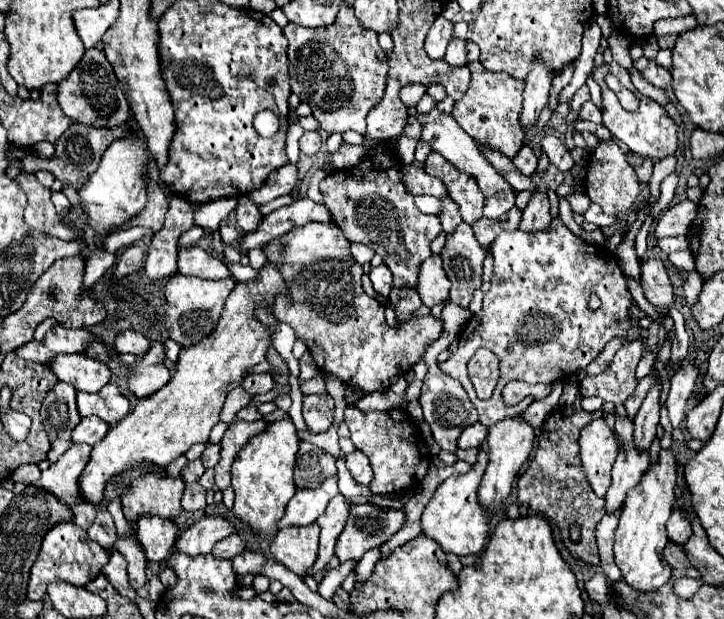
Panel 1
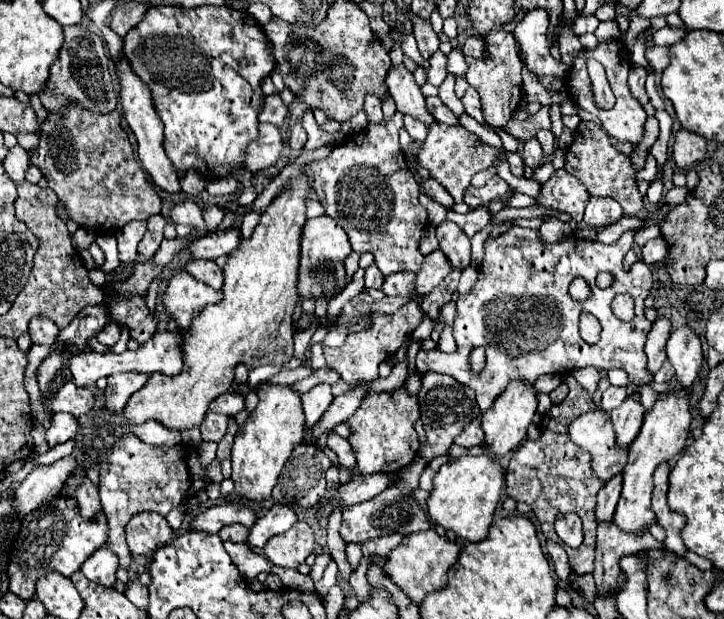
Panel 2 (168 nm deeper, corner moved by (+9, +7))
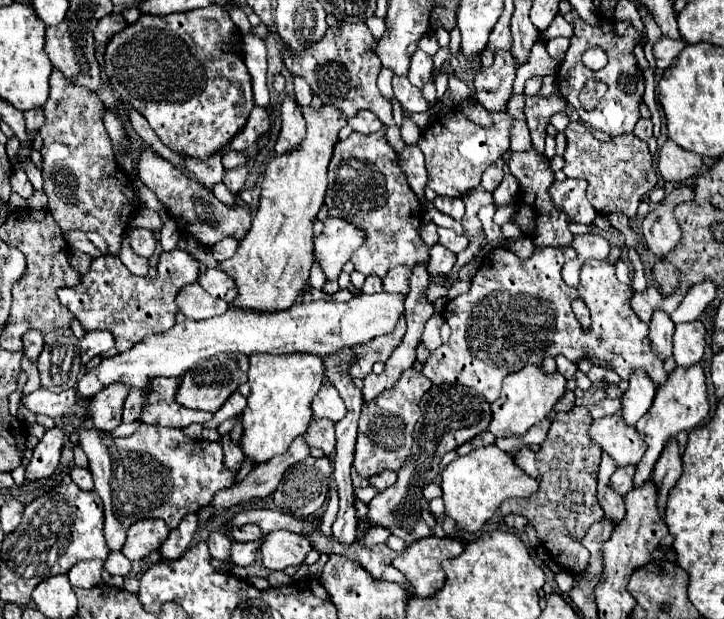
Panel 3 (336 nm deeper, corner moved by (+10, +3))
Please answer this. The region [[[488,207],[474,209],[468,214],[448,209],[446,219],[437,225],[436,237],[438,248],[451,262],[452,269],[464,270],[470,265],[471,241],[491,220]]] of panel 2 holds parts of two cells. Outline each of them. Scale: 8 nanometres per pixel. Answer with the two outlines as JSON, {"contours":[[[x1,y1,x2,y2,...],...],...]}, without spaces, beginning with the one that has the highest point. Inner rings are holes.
{"contours":[[[483,205,483,207,474,209,468,214,458,213,452,209,448,209,446,219,447,221,454,222,459,226,460,230,468,236,469,239,473,238,475,234,483,230,487,223,491,220,492,214,489,212,488,207]],[[444,219,437,225,438,248,451,262,452,269,464,270,470,265,471,241,454,222]]]}

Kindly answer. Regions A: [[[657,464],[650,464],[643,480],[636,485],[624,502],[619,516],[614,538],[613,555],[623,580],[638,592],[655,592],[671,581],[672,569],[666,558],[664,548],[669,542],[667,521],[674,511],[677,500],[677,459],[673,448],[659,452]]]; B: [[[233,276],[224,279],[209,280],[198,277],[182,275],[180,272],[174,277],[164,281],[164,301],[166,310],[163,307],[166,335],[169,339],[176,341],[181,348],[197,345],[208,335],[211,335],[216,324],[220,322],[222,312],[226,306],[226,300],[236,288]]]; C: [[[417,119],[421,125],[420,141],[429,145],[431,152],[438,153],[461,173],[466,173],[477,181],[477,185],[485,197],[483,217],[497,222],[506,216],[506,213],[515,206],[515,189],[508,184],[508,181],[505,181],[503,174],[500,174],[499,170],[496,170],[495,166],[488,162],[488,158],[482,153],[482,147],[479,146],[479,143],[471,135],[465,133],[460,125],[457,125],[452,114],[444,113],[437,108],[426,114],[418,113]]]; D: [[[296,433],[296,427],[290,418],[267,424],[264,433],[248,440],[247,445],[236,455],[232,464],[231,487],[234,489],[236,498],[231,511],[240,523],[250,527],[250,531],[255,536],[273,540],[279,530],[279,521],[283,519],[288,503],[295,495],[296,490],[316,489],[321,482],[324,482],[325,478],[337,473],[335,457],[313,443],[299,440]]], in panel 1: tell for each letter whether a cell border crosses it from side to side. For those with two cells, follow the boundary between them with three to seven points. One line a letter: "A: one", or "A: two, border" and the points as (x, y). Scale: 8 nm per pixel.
A: one
B: one
C: two, border (514, 192), (500, 191), (485, 198)
D: two, border (300, 440), (292, 472), (293, 482), (297, 489)

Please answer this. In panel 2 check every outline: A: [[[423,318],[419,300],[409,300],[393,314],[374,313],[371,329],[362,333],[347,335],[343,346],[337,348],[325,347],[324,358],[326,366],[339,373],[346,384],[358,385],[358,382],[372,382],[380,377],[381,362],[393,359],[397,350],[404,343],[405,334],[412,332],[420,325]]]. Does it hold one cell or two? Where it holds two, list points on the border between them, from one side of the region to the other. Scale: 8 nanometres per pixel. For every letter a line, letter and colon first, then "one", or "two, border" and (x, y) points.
A: one

